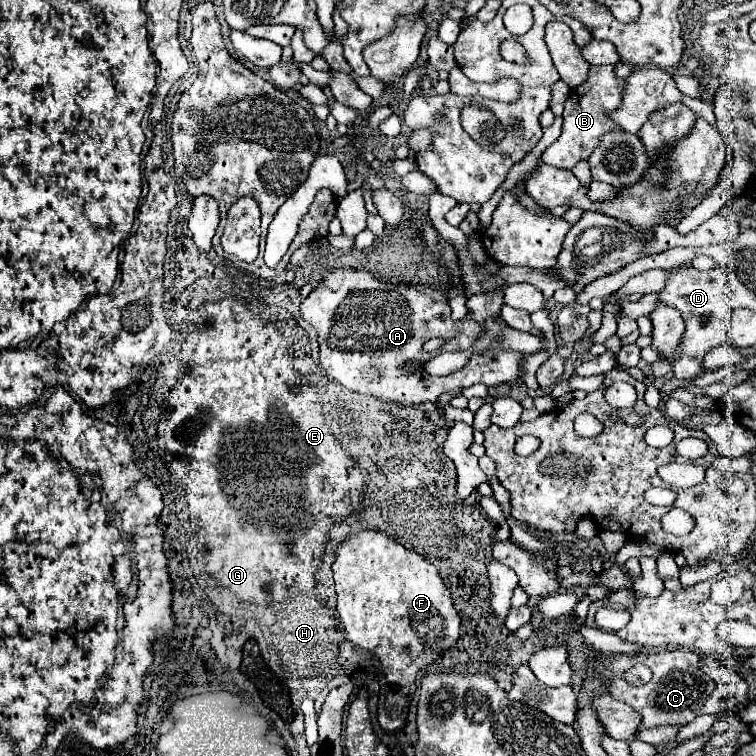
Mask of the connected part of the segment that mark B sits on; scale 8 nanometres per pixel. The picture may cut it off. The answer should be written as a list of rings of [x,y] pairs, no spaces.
[[[593,65],[589,71],[589,79],[583,85],[575,87],[567,97],[561,137],[551,147],[545,149],[545,153],[541,155],[541,161],[559,169],[573,169],[581,159],[589,159],[593,149],[601,143],[601,137],[609,131],[619,129],[617,123],[609,117],[609,111],[615,111],[621,107],[625,83],[627,79],[617,77],[613,65]]]

